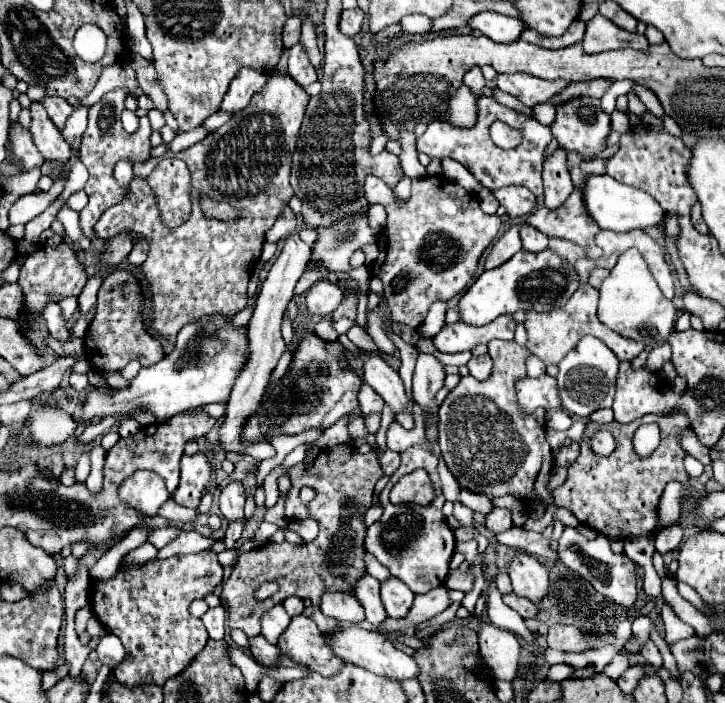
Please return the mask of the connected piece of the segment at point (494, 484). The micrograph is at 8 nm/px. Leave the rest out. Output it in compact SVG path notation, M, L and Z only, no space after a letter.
M494 339L487 344L493 359L491 377L477 381L463 377L439 409L439 447L457 483L489 499L513 495L527 503L549 505L549 477L553 469L551 447L545 441L545 409L523 413L515 397L515 381L525 377L527 347Z

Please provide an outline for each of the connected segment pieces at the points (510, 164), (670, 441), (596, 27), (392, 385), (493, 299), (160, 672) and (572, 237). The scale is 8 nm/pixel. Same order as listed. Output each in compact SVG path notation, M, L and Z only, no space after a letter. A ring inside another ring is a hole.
M481 97L477 105L479 105L479 119L477 119L475 127L459 129L459 127L453 127L445 121L433 121L433 123L429 123L427 131L417 139L417 151L425 153L429 157L439 157L439 159L449 157L449 159L459 161L461 165L465 165L475 175L475 179L483 187L487 187L491 191L508 185L517 185L527 187L537 197L541 197L543 195L543 179L541 179L543 151L549 145L549 141L553 139L551 129L541 125L539 121L535 121L529 115L523 115L523 113L519 113L507 105L499 105L493 97ZM493 121L503 121L509 127L521 129L523 131L521 145L511 149L511 151L499 149L489 137L489 125Z
M675 411L675 413L669 413L669 415L645 415L645 417L641 417L641 419L633 421L633 423L627 423L627 425L613 421L613 423L609 423L607 427L601 427L601 425L595 425L593 421L589 421L589 423L587 423L587 429L585 429L585 435L583 435L583 439L579 441L581 453L579 453L579 457L573 461L573 465L569 467L567 481L565 481L561 487L555 487L555 489L553 489L555 505L569 509L569 511L579 519L579 523L591 527L593 531L597 531L597 533L601 533L601 535L605 535L605 537L609 537L609 539L643 537L643 535L653 533L653 531L659 529L659 525L661 525L657 511L659 511L659 501L661 501L661 495L663 495L663 491L665 491L665 485L667 485L669 481L679 481L679 483L683 485L681 499L679 499L679 503L681 503L681 519L679 519L679 523L681 523L681 521L683 521L683 515L687 513L687 503L693 499L691 493L689 493L689 475L687 475L685 467L683 467L683 459L685 459L687 451L681 447L681 441L679 441L681 431L683 431L683 429L689 429L689 427L691 427L691 423L689 423L689 419L687 419L687 415L685 415L683 411ZM643 423L657 423L657 425L661 427L661 443L659 443L659 447L657 447L649 457L639 457L639 455L635 453L635 449L633 449L633 435L635 435L637 427L643 425ZM597 429L607 429L607 431L611 431L611 433L615 435L615 439L617 439L617 449L613 451L611 457L597 457L597 455L591 451L591 447L589 447L589 437L591 437Z
M595 15L587 23L587 31L581 43L585 53L603 53L603 51L627 49L627 47L643 53L649 51L649 41L645 39L645 35L619 29L615 23L611 23L603 15Z
M365 355L363 379L383 397L383 401L395 411L403 411L407 403L405 387L397 371L393 371L381 357Z
M545 249L541 253L519 251L501 267L485 271L477 279L477 283L469 287L469 291L459 301L461 321L467 321L469 325L487 325L505 313L551 311L555 307L563 307L577 287L579 287L577 271L567 261L563 263L563 259L555 251L551 249Z
M201 551L193 555L177 555L165 561L149 561L141 567L131 569L119 569L117 575L109 581L93 581L93 609L97 619L103 623L103 627L117 635L129 653L131 661L123 661L119 669L115 669L115 677L125 687L137 687L137 685L159 685L163 687L165 681L177 677L183 673L195 655L205 647L207 643L207 631L201 623L201 619L195 619L189 613L189 605L195 599L205 599L213 589L223 581L223 567L217 561L215 553Z
M575 189L565 201L565 205L557 211L539 207L533 215L529 215L527 223L549 237L567 239L581 245L588 254L591 254L592 259L597 259L603 254L603 251L595 244L595 235L601 229L587 213L581 189Z

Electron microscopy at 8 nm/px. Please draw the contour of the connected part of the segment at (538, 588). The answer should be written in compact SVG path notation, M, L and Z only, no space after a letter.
M515 553L509 567L509 577L513 581L513 591L519 597L527 597L529 601L539 603L547 595L549 571L533 555Z

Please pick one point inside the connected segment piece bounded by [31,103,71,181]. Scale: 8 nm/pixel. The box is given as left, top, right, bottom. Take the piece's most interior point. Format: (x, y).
(49, 141)

